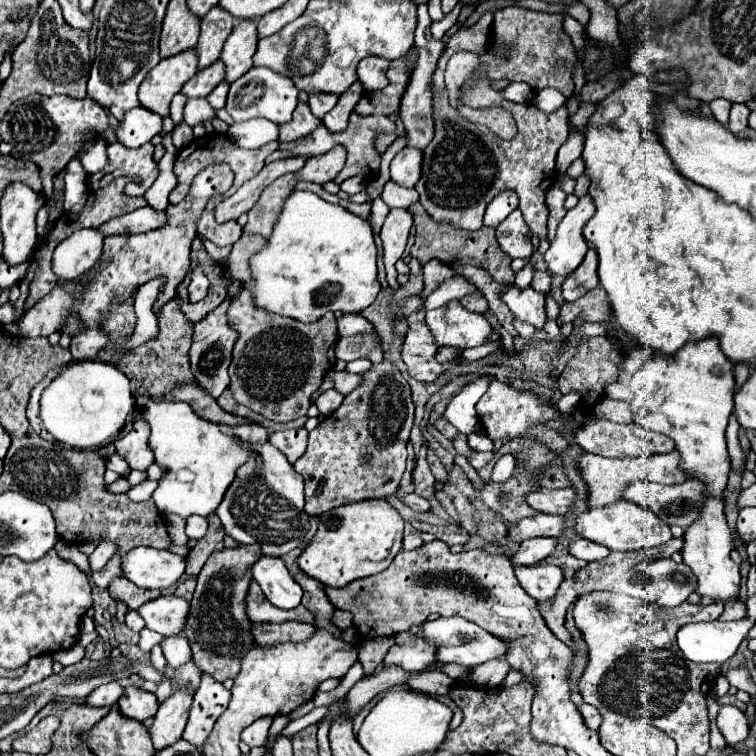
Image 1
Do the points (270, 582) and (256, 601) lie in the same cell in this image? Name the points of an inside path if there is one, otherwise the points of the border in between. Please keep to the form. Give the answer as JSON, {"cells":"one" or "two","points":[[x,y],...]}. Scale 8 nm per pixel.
{"cells":"two","points":[[254,580],[261,586],[265,597],[278,608],[291,610],[302,604]]}

